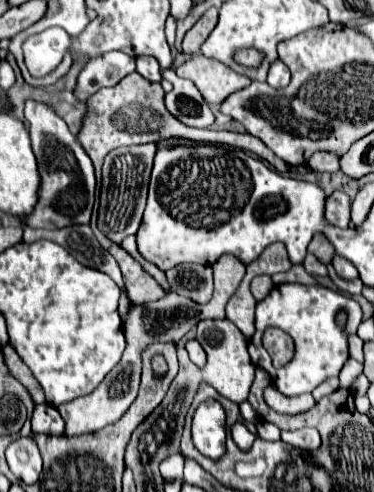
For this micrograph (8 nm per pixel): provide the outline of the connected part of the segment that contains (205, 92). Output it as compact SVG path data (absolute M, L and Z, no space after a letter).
M191 56L175 72L181 78L189 78L201 92L203 100L213 110L215 110L215 102L223 102L231 92L241 90L251 84L247 76L241 76L229 70L225 64L211 58Z

